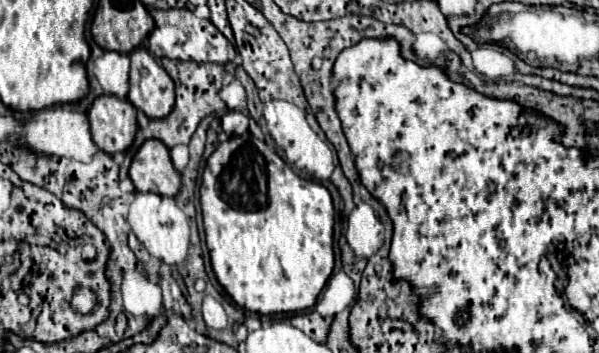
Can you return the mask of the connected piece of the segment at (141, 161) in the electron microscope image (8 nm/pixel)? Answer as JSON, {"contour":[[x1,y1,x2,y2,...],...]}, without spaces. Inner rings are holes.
{"contour":[[158,139,146,141,130,165,130,179,136,191,158,191,174,197,180,191,180,175,170,161,170,151]]}

